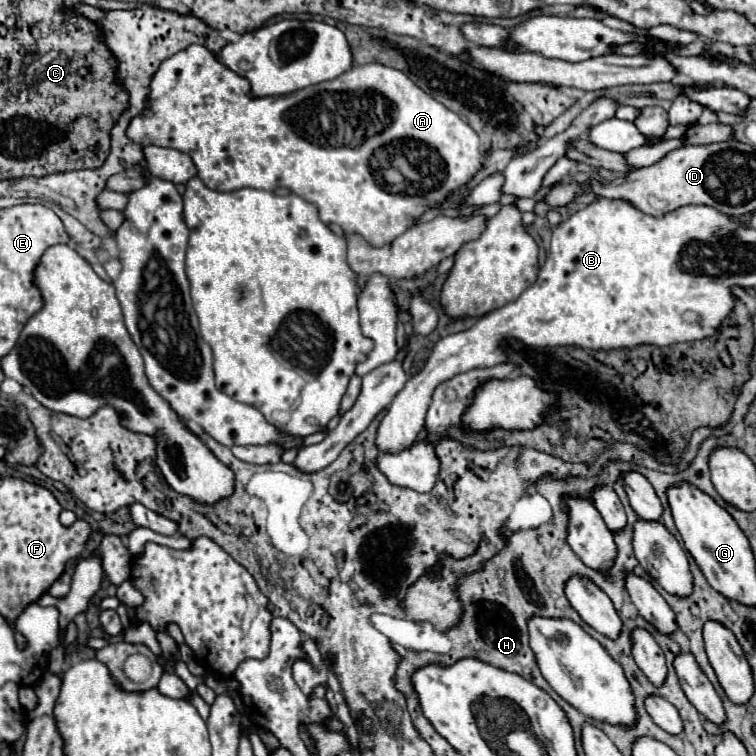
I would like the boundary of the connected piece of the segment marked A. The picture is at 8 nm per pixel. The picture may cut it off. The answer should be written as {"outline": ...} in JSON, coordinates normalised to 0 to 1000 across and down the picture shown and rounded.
{"outline":[[[253,60],[237,70],[231,70],[229,75],[218,78],[210,89],[210,94],[202,99],[200,107],[200,126],[197,126],[197,142],[187,155],[179,155],[168,171],[168,181],[179,189],[187,192],[213,192],[213,194],[229,194],[234,200],[247,202],[255,216],[261,218],[261,231],[266,234],[266,239],[284,253],[311,253],[319,247],[335,247],[335,250],[351,250],[351,253],[361,253],[366,247],[377,247],[382,250],[388,258],[403,263],[406,269],[414,269],[422,279],[422,290],[430,298],[448,298],[456,308],[475,308],[480,311],[491,324],[507,324],[507,321],[517,321],[517,316],[522,316],[525,311],[530,311],[533,306],[538,306],[549,290],[570,276],[578,274],[591,255],[597,255],[602,247],[618,242],[639,218],[642,205],[634,200],[634,181],[631,176],[607,157],[607,152],[602,152],[597,144],[591,144],[589,139],[583,139],[581,134],[575,134],[570,126],[565,126],[560,118],[554,118],[538,99],[533,99],[530,94],[522,94],[517,89],[507,89],[501,83],[488,83],[488,86],[472,86],[464,89],[462,94],[456,94],[454,99],[438,104],[438,107],[427,107],[411,115],[403,115],[398,120],[390,120],[385,126],[372,126],[372,128],[345,128],[345,131],[335,131],[329,126],[329,110],[327,104],[311,99],[306,91],[295,89],[284,73],[279,73],[271,62],[263,60]]]}

